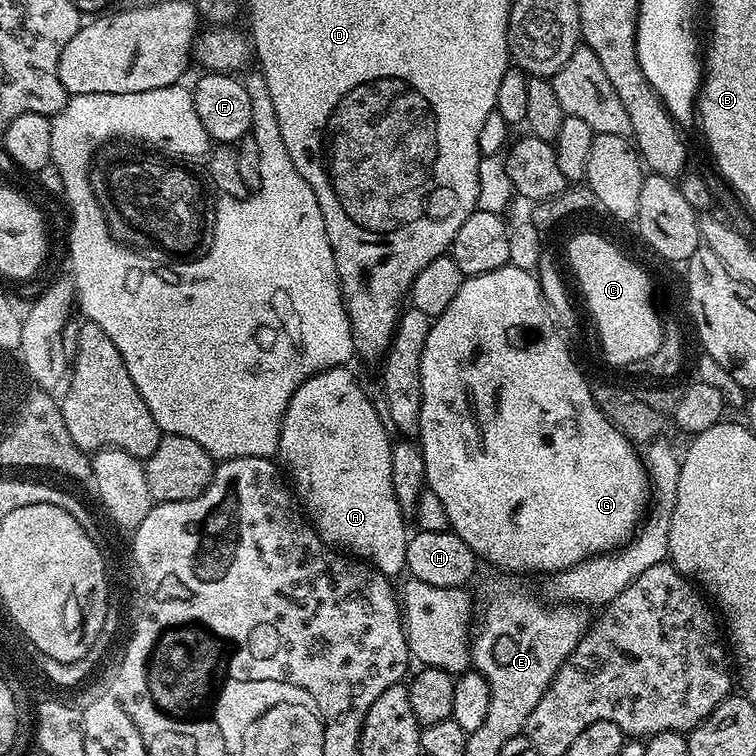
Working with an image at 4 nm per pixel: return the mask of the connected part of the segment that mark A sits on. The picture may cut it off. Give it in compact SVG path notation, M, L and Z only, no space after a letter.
M348 366L327 368L324 372L308 376L306 382L294 390L280 423L278 456L282 464L284 459L283 467L286 472L288 467L291 487L307 519L320 535L321 542L333 550L371 564L384 576L396 578L406 568L410 531L404 525L406 514L398 506L398 498L394 498L394 478L390 474L394 440L384 429L386 420L381 409L372 405L371 398L364 393L363 386L356 381L350 369Z

